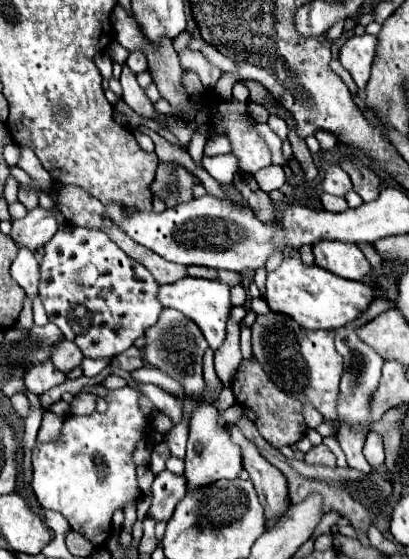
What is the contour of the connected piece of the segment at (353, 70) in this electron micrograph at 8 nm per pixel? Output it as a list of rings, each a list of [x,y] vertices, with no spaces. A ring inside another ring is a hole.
[[[359,35],[359,37],[351,37],[345,41],[345,45],[339,51],[339,63],[351,73],[353,81],[357,83],[357,87],[363,91],[367,81],[369,81],[369,73],[371,73],[371,63],[375,57],[375,47],[377,47],[377,39],[373,35]]]

